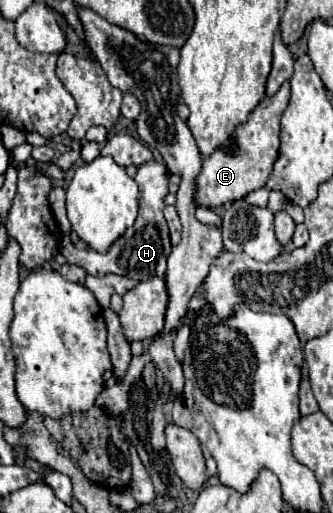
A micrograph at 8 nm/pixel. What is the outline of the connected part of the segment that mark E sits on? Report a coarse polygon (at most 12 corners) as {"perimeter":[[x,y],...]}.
{"perimeter":[[289,81],[237,127],[197,177],[197,205],[267,185],[279,159]]}

